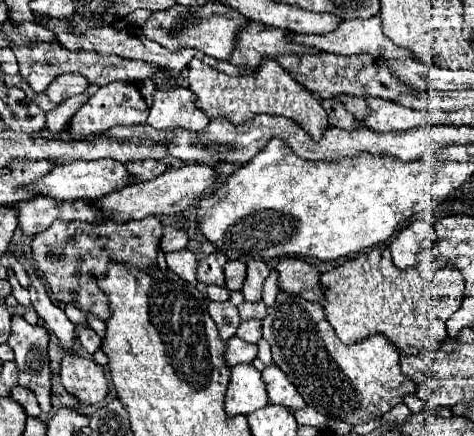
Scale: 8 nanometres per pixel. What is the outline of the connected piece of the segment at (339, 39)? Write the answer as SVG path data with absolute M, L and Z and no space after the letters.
M373 17L373 19L351 19L351 21L341 21L337 25L337 29L333 29L331 33L311 33L311 35L295 35L291 33L287 37L293 43L305 45L305 47L313 47L317 51L325 51L325 53L333 53L333 55L357 55L357 53L369 53L375 57L385 57L385 59L409 59L409 51L405 51L403 47L397 47L393 41L389 41L389 37L381 31L381 19Z

